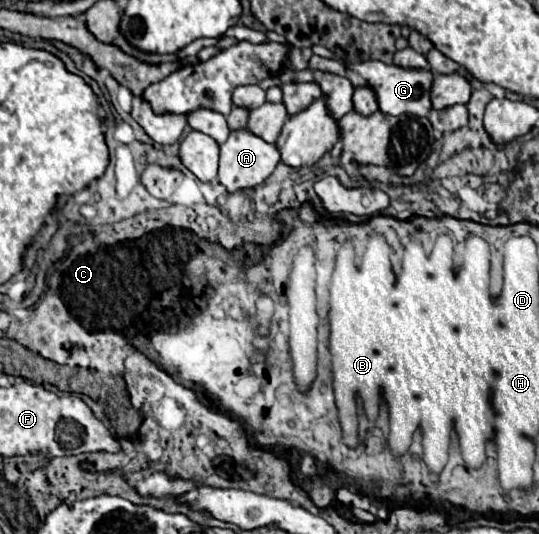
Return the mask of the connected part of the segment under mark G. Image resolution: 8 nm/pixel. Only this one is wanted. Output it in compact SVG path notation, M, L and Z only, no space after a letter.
M313 56L309 62L311 68L319 68L325 72L333 72L339 76L345 76L353 82L353 86L373 86L379 102L379 110L383 114L399 116L399 114L411 114L411 116L427 116L431 106L431 86L433 86L433 72L421 70L421 68L401 68L395 64L383 64L383 62L361 62L361 64L347 64L343 66L339 60L325 60L319 56Z

